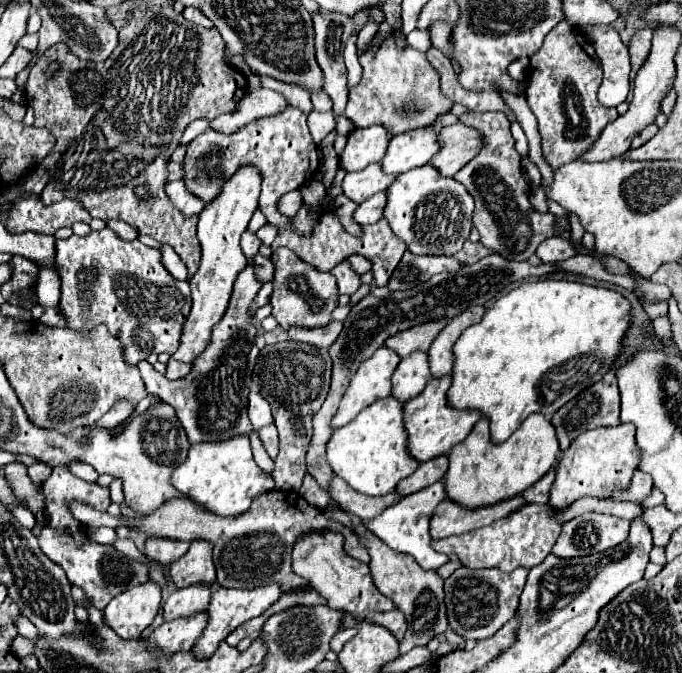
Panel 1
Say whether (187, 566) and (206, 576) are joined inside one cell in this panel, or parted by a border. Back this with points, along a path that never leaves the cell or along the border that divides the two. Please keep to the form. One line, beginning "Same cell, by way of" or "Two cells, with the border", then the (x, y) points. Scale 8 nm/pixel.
Same cell, by way of (197, 569)

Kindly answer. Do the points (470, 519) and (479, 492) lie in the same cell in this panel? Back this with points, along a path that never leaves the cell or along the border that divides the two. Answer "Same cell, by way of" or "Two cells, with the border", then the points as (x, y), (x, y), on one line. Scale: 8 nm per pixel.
Two cells, with the border (446, 499), (469, 510), (476, 510), (488, 508), (499, 502), (522, 495)

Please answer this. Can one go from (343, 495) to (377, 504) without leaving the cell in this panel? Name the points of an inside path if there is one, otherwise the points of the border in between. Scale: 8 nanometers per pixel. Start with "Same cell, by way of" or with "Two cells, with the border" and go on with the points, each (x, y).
Same cell, by way of (360, 501)

